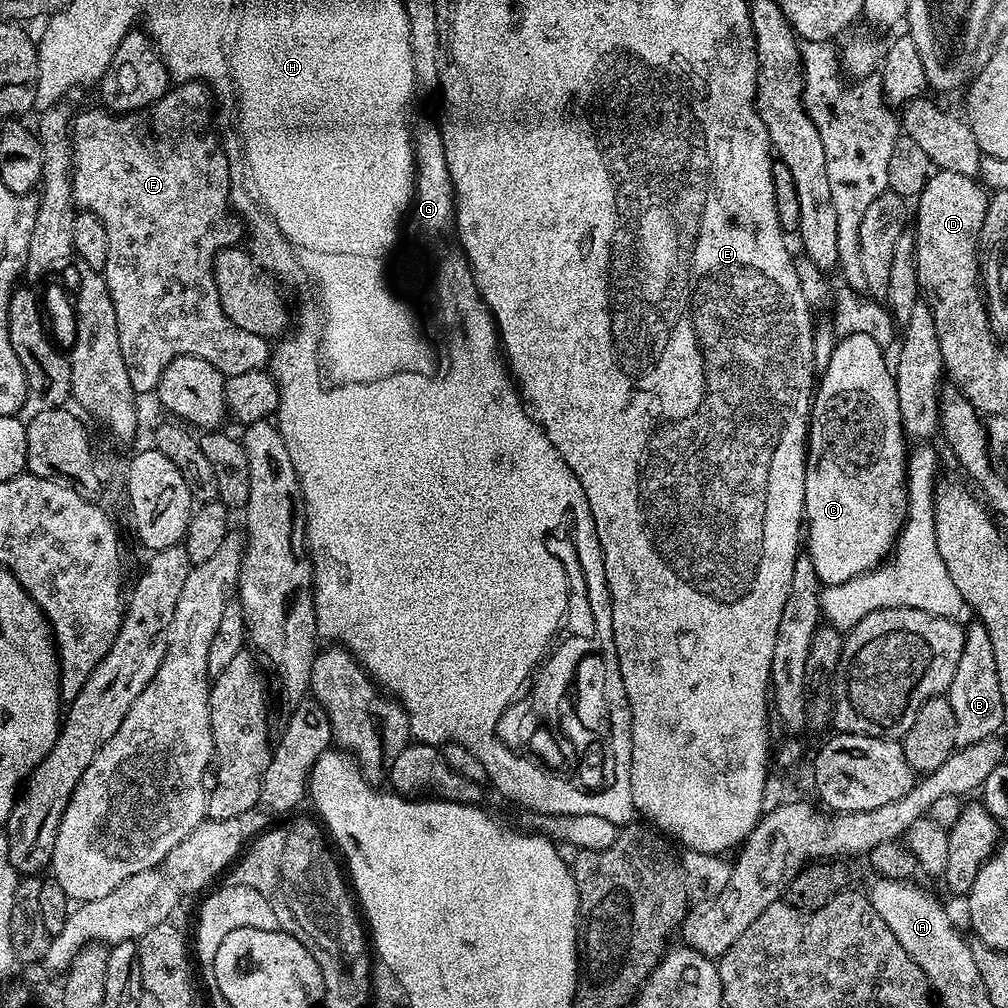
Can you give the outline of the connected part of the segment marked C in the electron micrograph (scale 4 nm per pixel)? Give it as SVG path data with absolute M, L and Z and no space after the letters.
M850 334L841 336L836 341L834 350L830 354L830 362L819 373L818 383L814 388L810 419L808 421L808 434L806 437L806 455L804 458L804 473L806 474L806 490L804 491L804 515L806 517L806 554L810 562L814 562L814 570L818 574L821 585L837 584L843 580L849 580L869 572L871 568L879 568L887 561L899 536L901 528L904 527L908 515L908 469L910 461L904 453L906 437L902 430L902 418L898 414L898 390L896 389L896 378L890 367L890 360L886 357L885 349L880 348L869 335Z

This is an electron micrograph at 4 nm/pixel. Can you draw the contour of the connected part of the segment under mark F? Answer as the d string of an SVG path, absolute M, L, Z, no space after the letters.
M189 80L187 82L177 83L175 86L169 87L168 93L161 100L155 100L150 106L139 108L137 112L125 112L117 114L109 112L103 107L95 106L96 108L88 108L85 112L77 111L72 121L70 129L70 139L72 141L72 199L77 209L93 212L98 214L98 218L102 218L102 226L106 226L106 234L110 238L110 254L106 257L106 266L103 270L104 281L110 290L110 298L114 302L114 318L118 318L118 346L122 346L122 362L126 362L126 375L130 377L130 386L137 394L155 393L158 382L162 378L162 370L166 370L166 366L170 366L170 362L174 362L174 358L179 356L193 356L194 358L202 358L206 362L210 362L210 366L214 366L220 372L224 373L225 377L233 376L234 374L246 374L246 370L264 370L270 364L270 344L265 337L258 334L250 334L246 330L242 330L238 326L234 326L234 322L230 322L230 318L226 318L226 314L222 310L222 302L218 298L218 286L214 282L214 274L212 273L212 263L217 252L221 252L223 248L231 248L237 243L239 236L245 235L246 229L239 216L232 210L230 202L230 166L227 164L227 156L224 153L224 148L221 144L221 138L217 135L218 128L214 123L214 100L210 95L210 88L205 83L200 83L199 80Z

